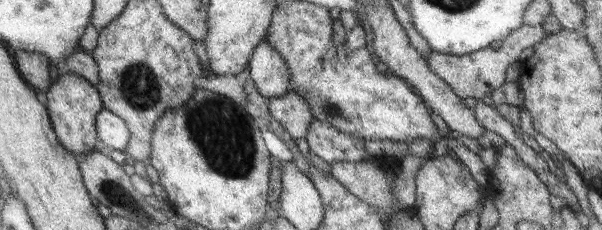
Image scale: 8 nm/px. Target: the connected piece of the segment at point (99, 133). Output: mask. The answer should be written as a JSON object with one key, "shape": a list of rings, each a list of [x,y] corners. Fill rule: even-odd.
{"shape":[[[102,107],[94,120],[96,137],[112,150],[121,151],[126,148],[130,131],[120,117]]]}

